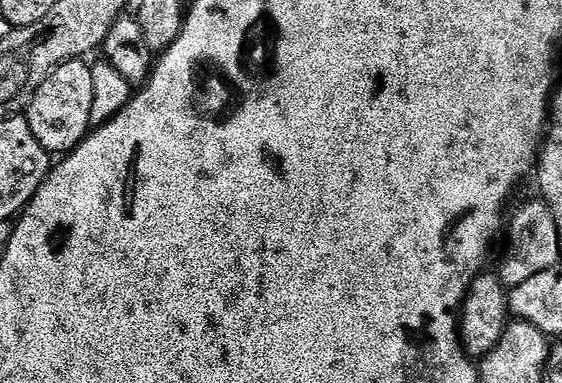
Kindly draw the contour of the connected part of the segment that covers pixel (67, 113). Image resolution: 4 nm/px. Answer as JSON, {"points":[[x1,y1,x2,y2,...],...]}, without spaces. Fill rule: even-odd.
{"points":[[86,60,65,62,46,77,44,84,34,93,34,98,24,111,32,136,51,156,65,156,77,148,92,127,92,72]]}

